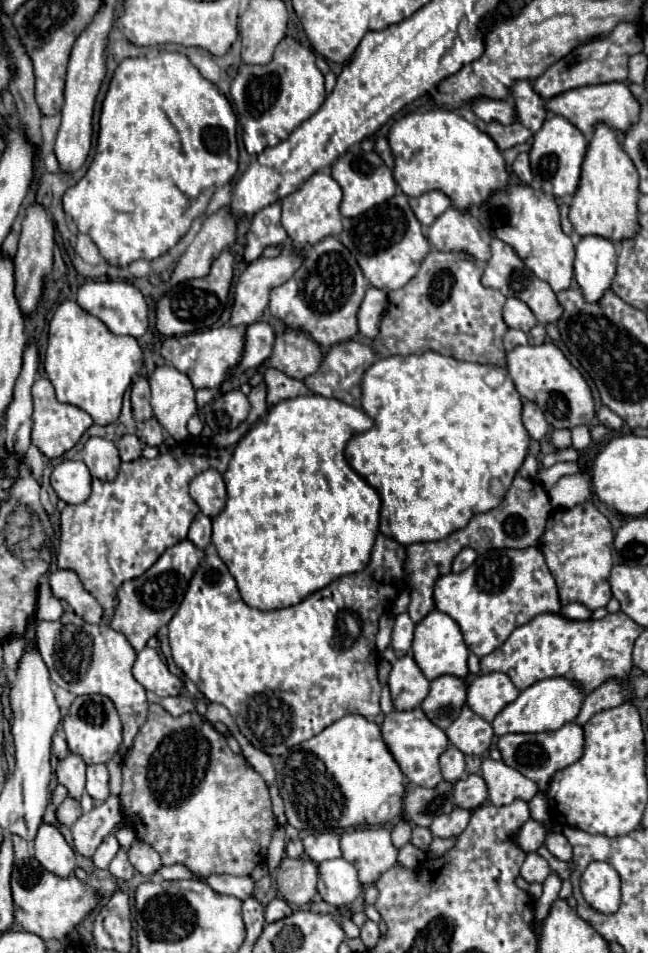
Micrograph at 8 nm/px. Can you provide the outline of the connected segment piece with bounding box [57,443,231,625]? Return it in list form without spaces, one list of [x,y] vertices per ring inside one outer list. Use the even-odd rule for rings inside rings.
[[[183,443],[173,453],[157,455],[155,459],[137,459],[129,463],[121,463],[121,469],[113,481],[99,481],[93,479],[93,491],[89,499],[81,505],[65,505],[61,511],[61,545],[57,563],[59,567],[73,569],[83,581],[83,587],[103,605],[105,617],[103,623],[107,625],[113,613],[113,607],[117,603],[117,587],[127,581],[143,575],[157,557],[187,539],[187,531],[191,527],[191,521],[195,519],[199,507],[193,503],[189,495],[189,483],[195,475],[217,469],[219,473],[227,471],[231,453],[227,449],[219,449],[213,445],[199,445],[199,443]]]

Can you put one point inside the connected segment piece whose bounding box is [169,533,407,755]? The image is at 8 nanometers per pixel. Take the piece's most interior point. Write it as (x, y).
(284, 675)

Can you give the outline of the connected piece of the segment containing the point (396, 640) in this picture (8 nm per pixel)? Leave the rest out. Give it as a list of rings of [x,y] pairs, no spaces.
[[[401,613],[395,617],[395,627],[391,633],[391,647],[397,657],[403,657],[411,649],[413,629],[415,629],[415,623],[411,621],[407,613]]]

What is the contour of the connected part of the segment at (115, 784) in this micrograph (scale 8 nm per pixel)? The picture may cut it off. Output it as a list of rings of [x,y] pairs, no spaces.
[[[113,755],[113,759],[107,763],[107,769],[111,773],[111,793],[119,795],[119,789],[121,789],[121,755]]]

